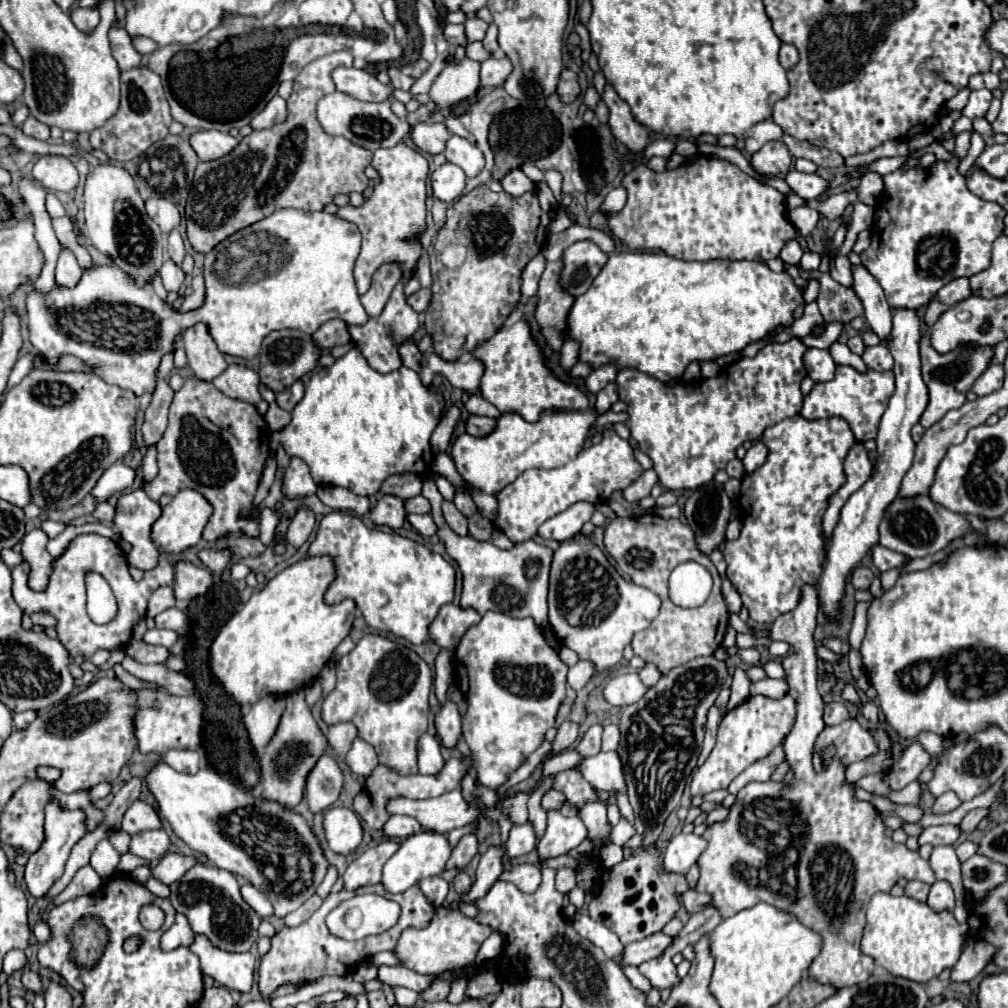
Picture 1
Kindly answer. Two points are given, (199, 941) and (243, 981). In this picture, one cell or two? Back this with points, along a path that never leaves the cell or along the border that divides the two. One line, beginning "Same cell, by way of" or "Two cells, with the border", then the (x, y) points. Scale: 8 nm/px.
Same cell, by way of (217, 963)

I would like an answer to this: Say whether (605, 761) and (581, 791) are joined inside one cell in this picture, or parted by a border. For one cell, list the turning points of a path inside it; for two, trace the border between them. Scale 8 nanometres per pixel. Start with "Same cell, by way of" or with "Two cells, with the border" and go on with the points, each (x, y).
Two cells, with the border (579, 765), (579, 771), (582, 773), (582, 776), (584, 776), (585, 781), (588, 781), (601, 795)

